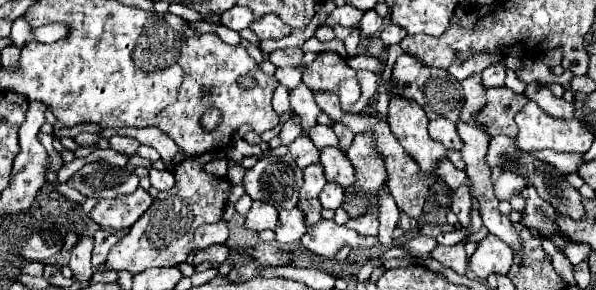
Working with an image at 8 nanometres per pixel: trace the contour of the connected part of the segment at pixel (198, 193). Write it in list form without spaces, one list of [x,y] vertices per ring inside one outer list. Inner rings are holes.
[[[213,152],[199,156],[189,156],[175,166],[175,186],[167,192],[159,192],[151,204],[151,210],[131,226],[131,230],[119,240],[109,256],[109,270],[129,270],[133,274],[143,272],[151,266],[179,266],[187,260],[191,252],[191,238],[197,226],[219,222],[223,208],[231,196],[231,182],[227,178],[217,178],[209,174],[203,166],[215,160]]]

